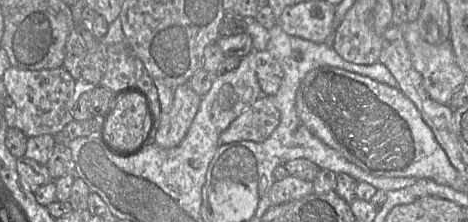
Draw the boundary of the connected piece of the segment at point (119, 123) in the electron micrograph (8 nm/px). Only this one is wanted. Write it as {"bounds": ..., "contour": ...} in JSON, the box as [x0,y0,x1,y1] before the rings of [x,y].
{"bounds":[104,93,149,151],"contour":[[[136,93],[120,97],[104,127],[107,144],[121,151],[132,151],[142,142],[149,128],[143,98]]]}

